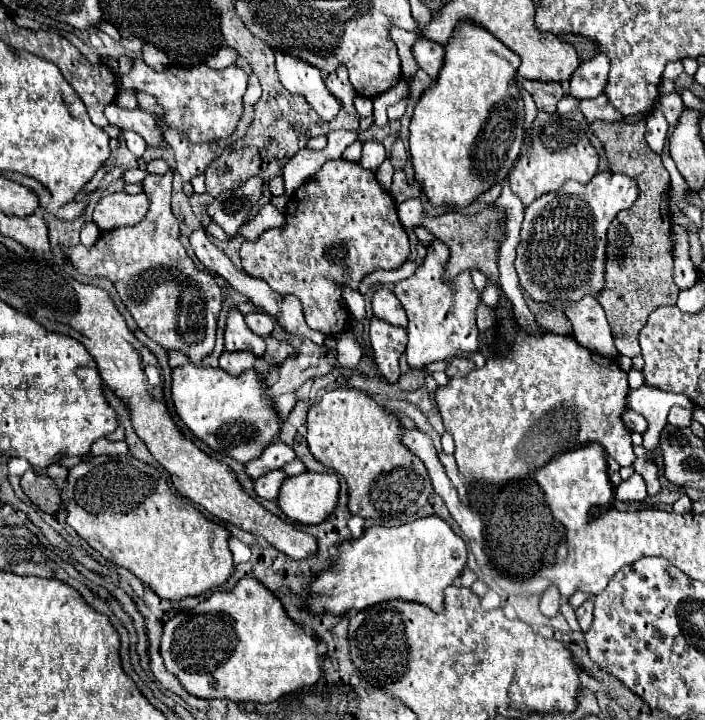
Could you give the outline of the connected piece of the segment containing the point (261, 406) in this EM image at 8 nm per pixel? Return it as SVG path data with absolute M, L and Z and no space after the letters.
M186 364L172 372L172 398L178 416L190 432L204 440L212 450L222 452L242 464L258 458L270 442L282 432L282 422L276 412L268 388L260 374L250 368L240 376L232 376L222 368Z

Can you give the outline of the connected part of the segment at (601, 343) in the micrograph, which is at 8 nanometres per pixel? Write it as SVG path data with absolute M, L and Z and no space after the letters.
M588 294L578 302L568 302L564 314L572 324L572 334L580 346L606 358L618 356L606 314L594 296Z

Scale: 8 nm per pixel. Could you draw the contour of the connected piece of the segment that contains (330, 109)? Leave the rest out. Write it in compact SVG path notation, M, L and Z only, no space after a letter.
M278 48L274 50L274 56L276 70L280 74L280 82L284 84L284 88L292 94L302 94L308 100L308 104L320 114L322 120L334 120L340 102L324 86L320 70Z

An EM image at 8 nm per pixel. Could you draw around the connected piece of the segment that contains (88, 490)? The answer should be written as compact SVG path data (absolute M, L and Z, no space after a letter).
M94 456L94 460L90 462L80 462L76 464L74 468L70 468L70 474L68 474L68 482L62 490L62 500L66 502L66 508L68 508L68 518L66 522L94 548L98 550L106 560L110 560L112 564L118 564L118 566L124 566L128 570L132 570L150 590L154 590L160 598L164 600L184 600L184 598L190 598L190 596L200 596L204 594L206 590L212 590L212 588L220 588L228 582L228 578L232 576L234 572L234 560L232 560L232 552L230 552L230 546L228 546L228 538L230 538L230 532L222 526L222 524L214 524L210 520L206 520L194 506L188 506L188 504L182 504L172 492L170 488L166 486L166 478L160 470L156 470L154 466L146 464L146 462L140 462L132 456Z

